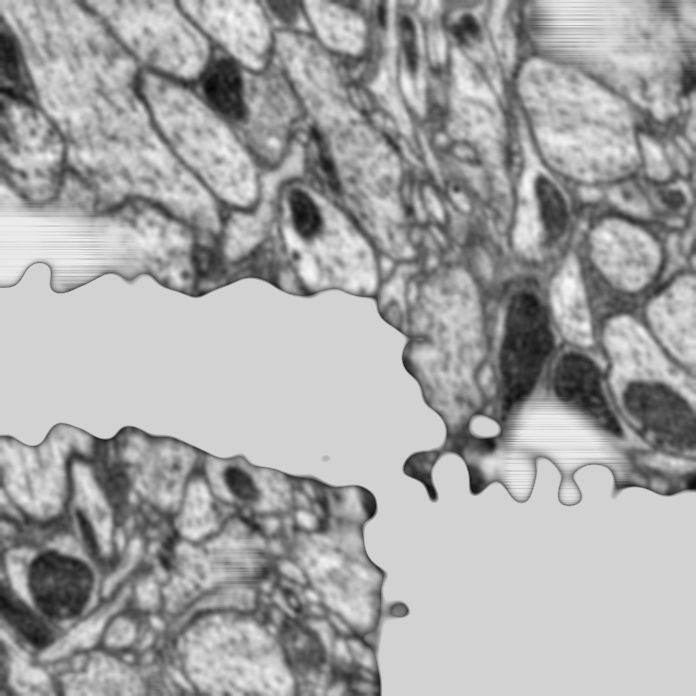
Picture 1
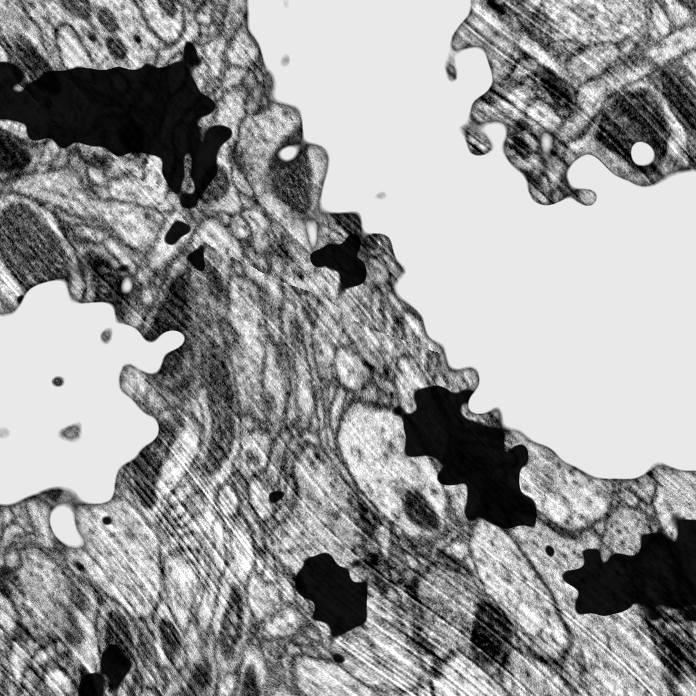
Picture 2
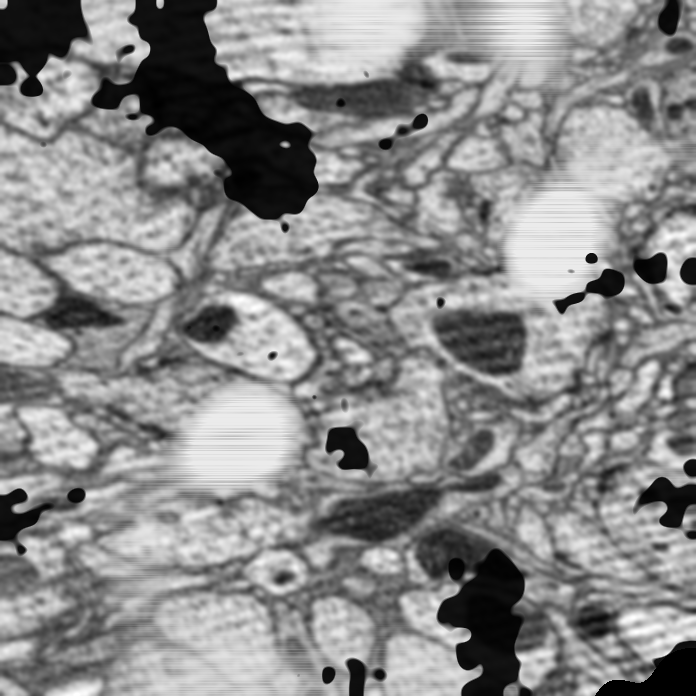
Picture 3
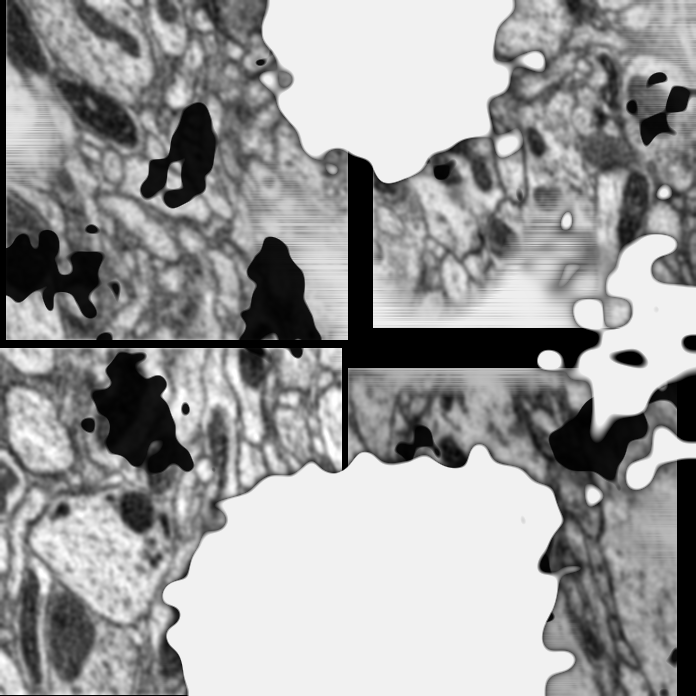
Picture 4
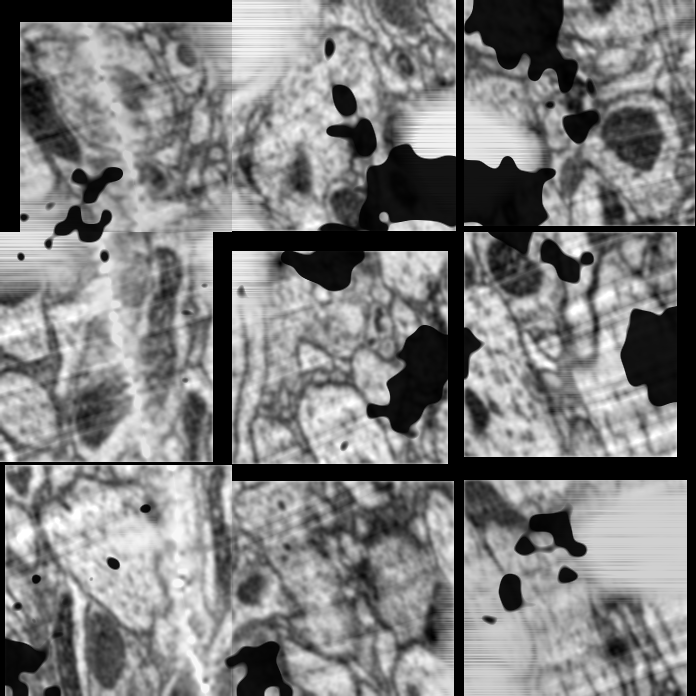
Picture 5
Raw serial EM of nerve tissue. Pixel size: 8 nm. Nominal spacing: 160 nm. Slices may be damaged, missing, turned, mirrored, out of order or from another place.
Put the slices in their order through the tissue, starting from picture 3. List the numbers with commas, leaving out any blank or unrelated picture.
3, 1, 2, 5, 4

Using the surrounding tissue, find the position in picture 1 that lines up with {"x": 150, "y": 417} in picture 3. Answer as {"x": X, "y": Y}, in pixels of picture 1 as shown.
{"x": 353, "y": 119}

